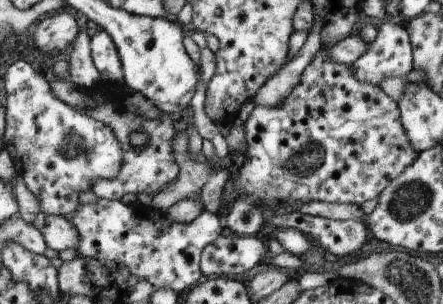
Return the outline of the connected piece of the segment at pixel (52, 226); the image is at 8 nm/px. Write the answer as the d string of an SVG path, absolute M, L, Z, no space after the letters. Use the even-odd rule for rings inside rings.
M46 214L44 225L39 231L44 244L57 253L66 248L74 249L74 244L78 244L76 229L65 216Z

